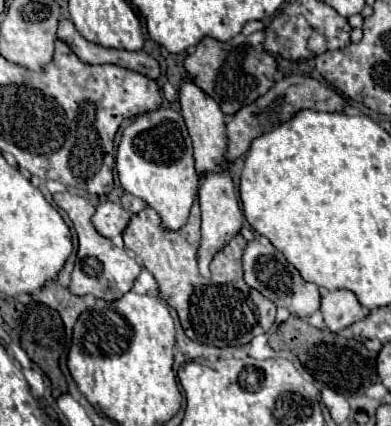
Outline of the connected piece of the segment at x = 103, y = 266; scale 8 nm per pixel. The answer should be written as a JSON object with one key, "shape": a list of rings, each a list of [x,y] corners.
{"shape":[[[62,192],[62,194],[54,194],[54,202],[58,208],[68,212],[68,218],[72,220],[74,230],[78,232],[78,254],[76,254],[78,260],[72,270],[70,292],[76,296],[92,294],[92,296],[108,300],[108,302],[118,300],[120,296],[130,292],[134,286],[134,280],[140,274],[140,264],[124,248],[116,248],[108,238],[104,238],[96,232],[96,228],[90,222],[90,218],[94,214],[94,206],[90,204],[90,200]]]}

